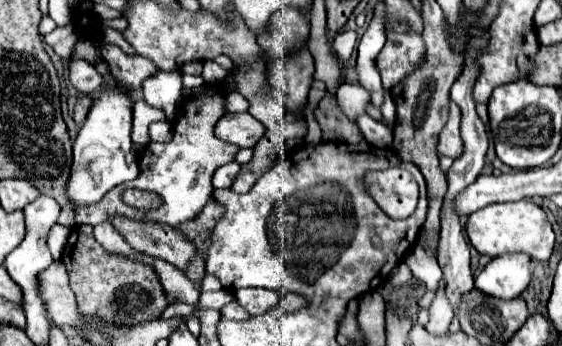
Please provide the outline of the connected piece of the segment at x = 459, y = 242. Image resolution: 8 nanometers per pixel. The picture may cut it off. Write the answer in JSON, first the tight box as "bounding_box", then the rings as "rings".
{"bounding_box":[438,211,474,309],"rings":[[[454,211],[442,213],[438,263],[446,281],[446,297],[456,309],[462,293],[468,293],[474,287],[474,279],[470,273],[468,243],[462,237],[462,227]]]}

